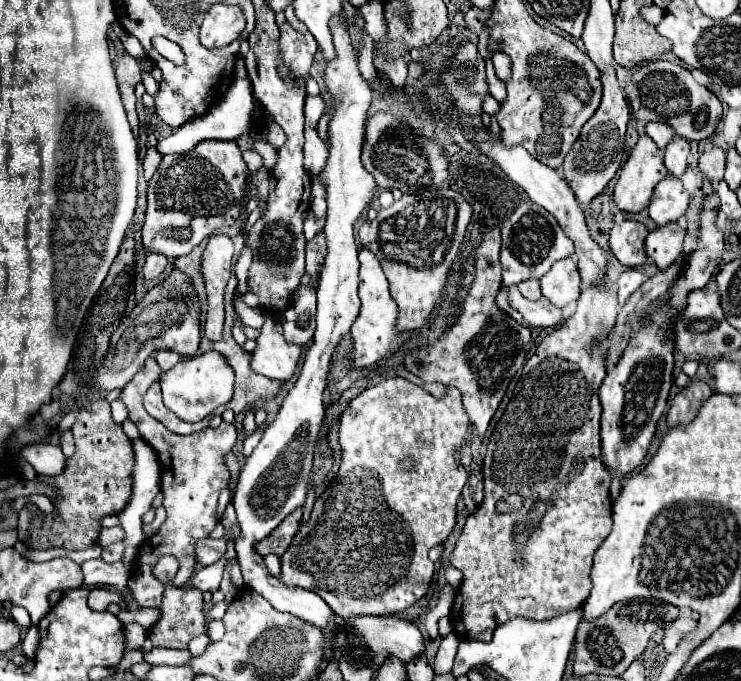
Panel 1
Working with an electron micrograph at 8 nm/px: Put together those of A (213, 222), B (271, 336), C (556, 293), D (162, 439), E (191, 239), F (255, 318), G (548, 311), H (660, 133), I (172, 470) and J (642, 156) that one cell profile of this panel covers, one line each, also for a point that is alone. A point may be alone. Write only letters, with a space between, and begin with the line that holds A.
A E
B
C
D I
F
G
H
J

